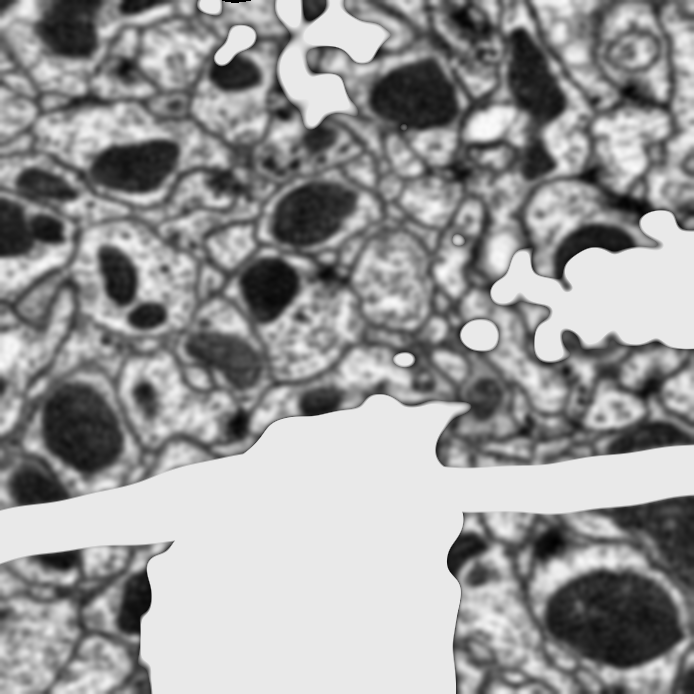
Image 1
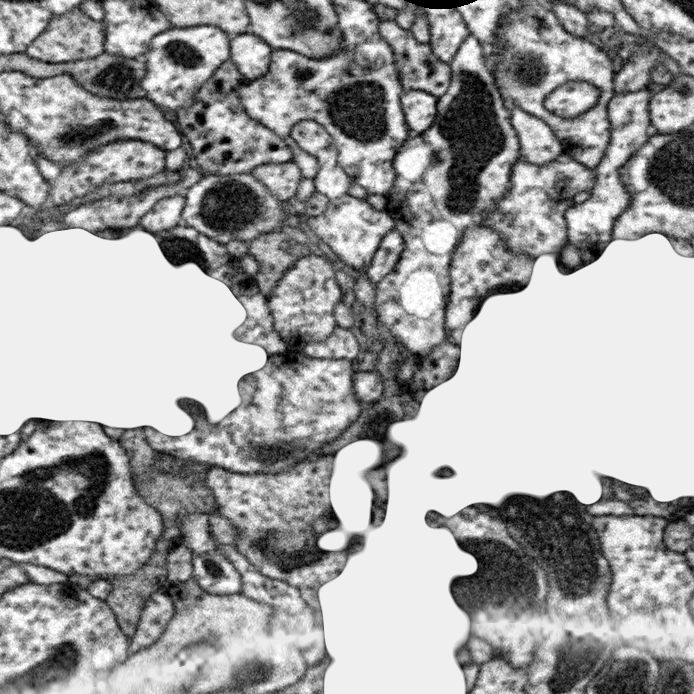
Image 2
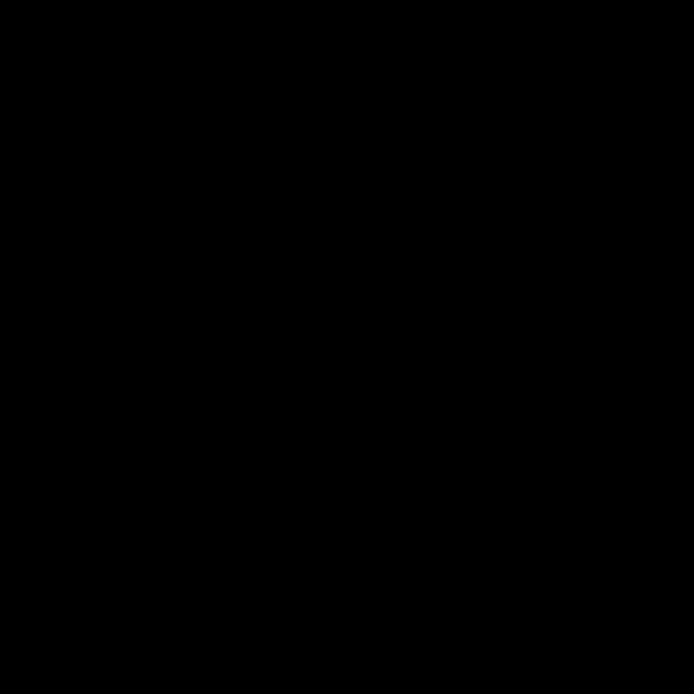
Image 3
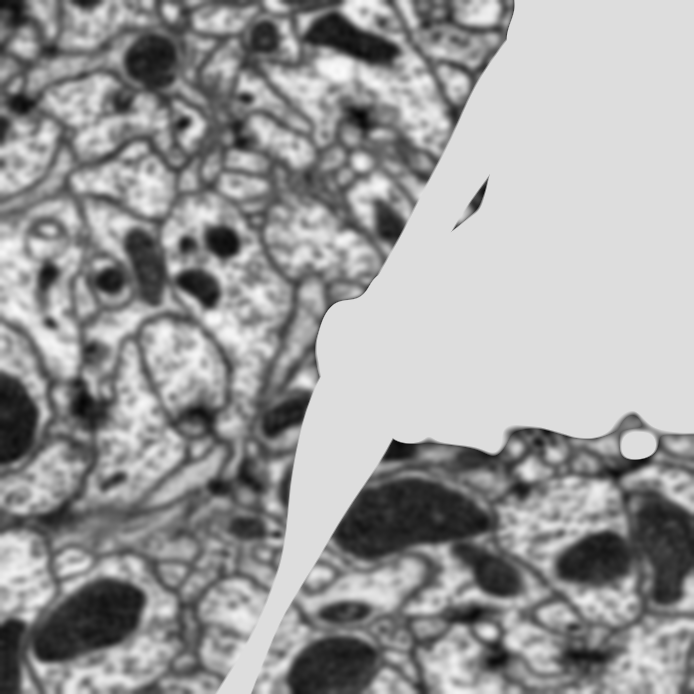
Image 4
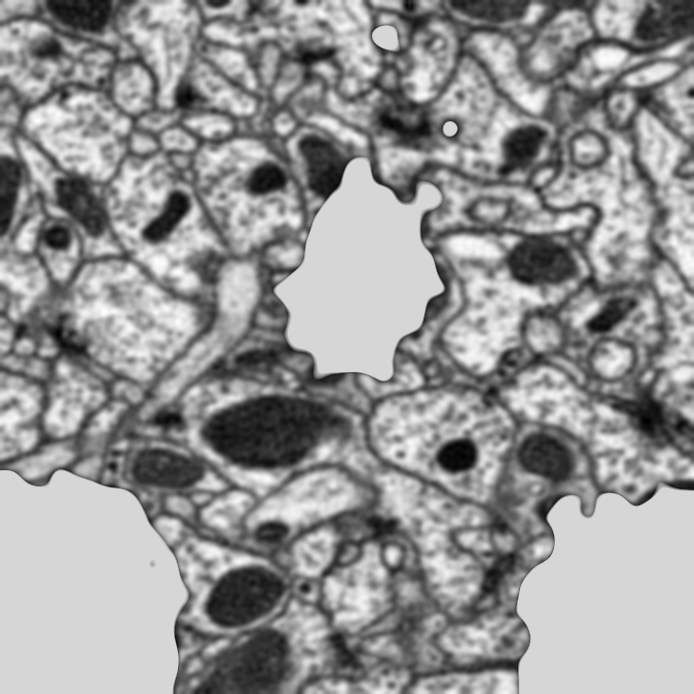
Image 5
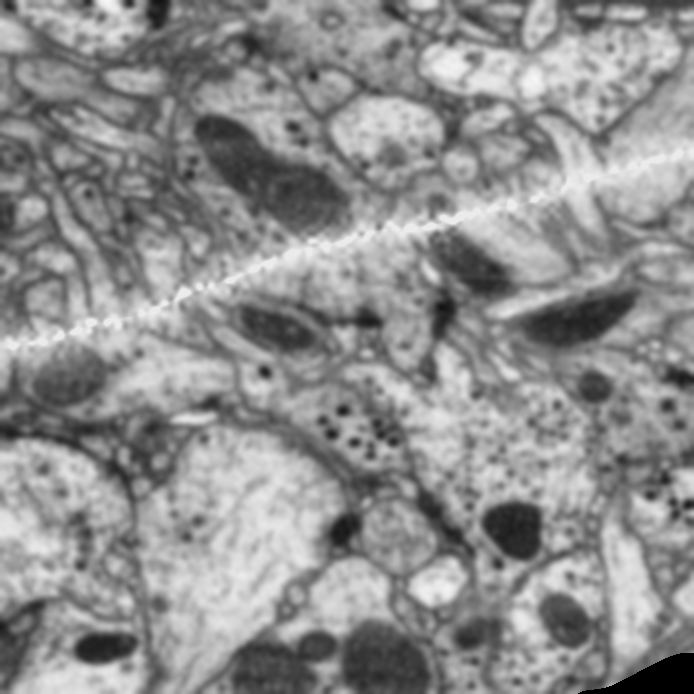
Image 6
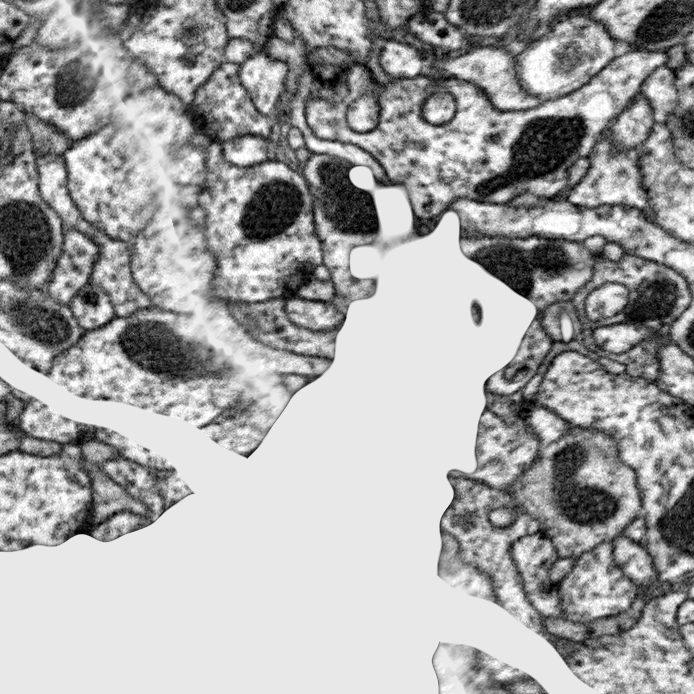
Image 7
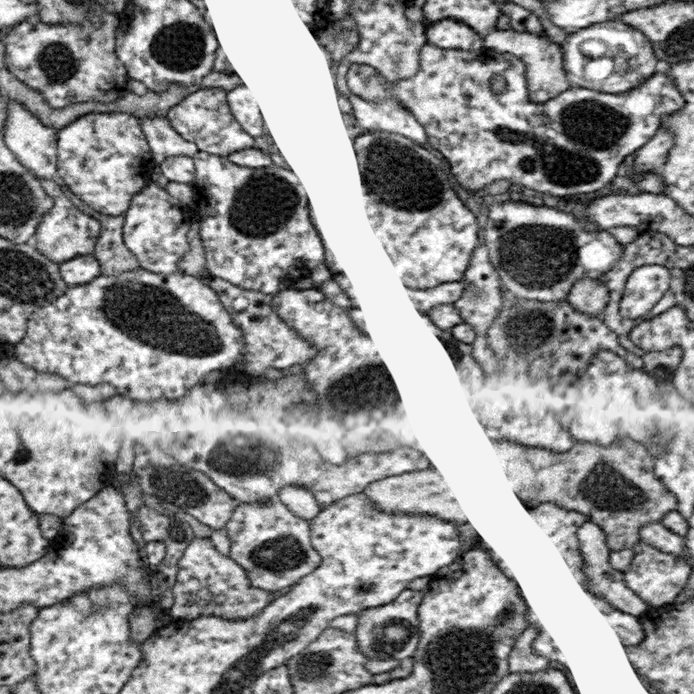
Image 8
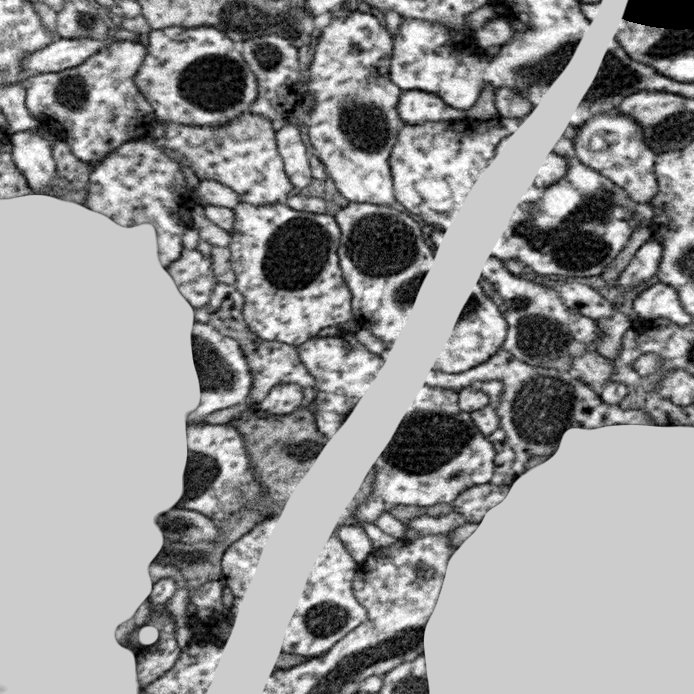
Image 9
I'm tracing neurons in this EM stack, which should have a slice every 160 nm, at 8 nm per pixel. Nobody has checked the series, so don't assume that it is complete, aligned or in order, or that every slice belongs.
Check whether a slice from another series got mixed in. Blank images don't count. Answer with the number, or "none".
6

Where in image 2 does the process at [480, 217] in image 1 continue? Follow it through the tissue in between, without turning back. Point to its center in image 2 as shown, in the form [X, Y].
[388, 253]

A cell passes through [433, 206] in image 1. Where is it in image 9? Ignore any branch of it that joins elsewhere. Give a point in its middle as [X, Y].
[394, 286]

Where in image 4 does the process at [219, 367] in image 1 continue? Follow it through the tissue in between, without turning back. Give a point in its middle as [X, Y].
[133, 242]

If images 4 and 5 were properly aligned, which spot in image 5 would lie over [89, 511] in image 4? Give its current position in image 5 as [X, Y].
[30, 460]

